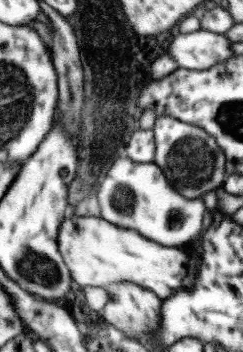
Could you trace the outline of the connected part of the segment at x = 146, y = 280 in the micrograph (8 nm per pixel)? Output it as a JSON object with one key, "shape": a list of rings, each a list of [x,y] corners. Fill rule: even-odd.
{"shape":[[[71,210],[61,219],[56,241],[61,258],[69,269],[71,280],[81,287],[104,288],[108,284],[129,281],[153,291],[154,295],[162,300],[182,288],[180,281],[184,279],[188,269],[189,251],[187,247],[166,247],[141,237],[136,234],[136,231],[114,226],[100,217],[75,216]]]}

